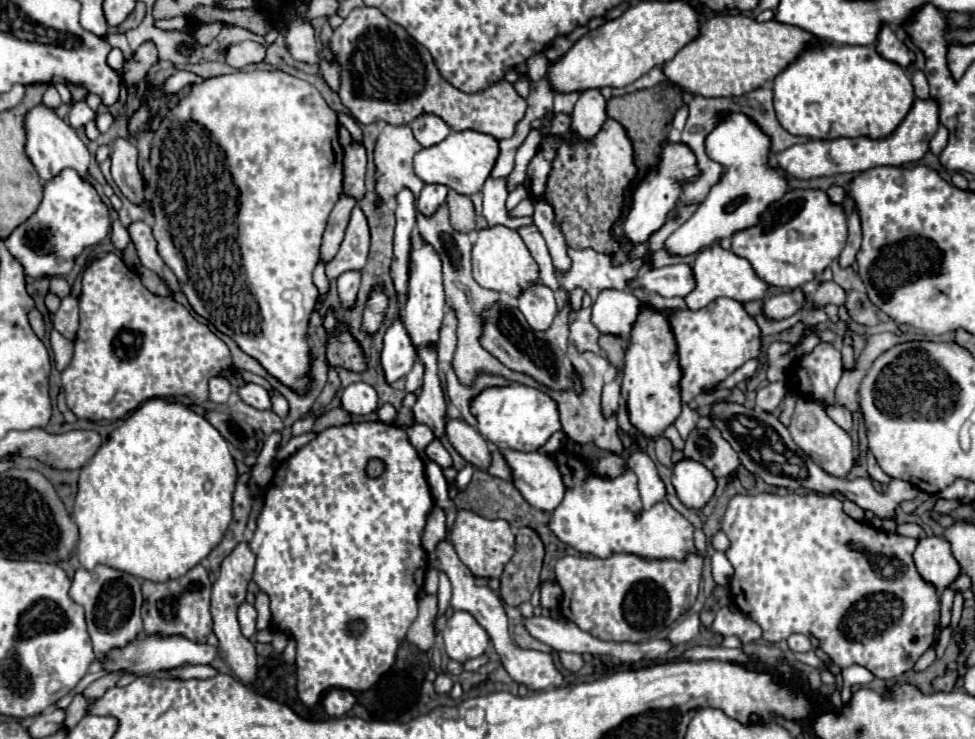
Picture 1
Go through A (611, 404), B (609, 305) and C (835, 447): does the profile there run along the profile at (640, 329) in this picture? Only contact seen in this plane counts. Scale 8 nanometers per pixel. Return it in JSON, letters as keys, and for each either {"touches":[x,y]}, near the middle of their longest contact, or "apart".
{"A":{"touches":[620,390]},"B":{"touches":[635,321]},"C":"apart"}

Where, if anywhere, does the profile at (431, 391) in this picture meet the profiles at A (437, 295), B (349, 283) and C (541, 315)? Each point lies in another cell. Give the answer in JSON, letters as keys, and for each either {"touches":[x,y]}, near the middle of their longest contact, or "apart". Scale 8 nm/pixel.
{"A":{"touches":[426,347]},"B":"apart","C":"apart"}

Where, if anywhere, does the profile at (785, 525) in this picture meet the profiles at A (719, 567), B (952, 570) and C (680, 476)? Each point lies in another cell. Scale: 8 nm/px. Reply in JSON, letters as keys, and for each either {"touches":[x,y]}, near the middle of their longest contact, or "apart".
{"A":{"touches":[731,565]},"B":{"touches":[919,572]},"C":"apart"}

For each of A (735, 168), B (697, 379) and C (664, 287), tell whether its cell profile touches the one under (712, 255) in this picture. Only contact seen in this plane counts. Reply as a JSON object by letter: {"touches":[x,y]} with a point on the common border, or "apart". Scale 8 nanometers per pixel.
{"A":{"touches":[710,245]},"B":{"touches":[715,299]},"C":{"touches":[693,279]}}

